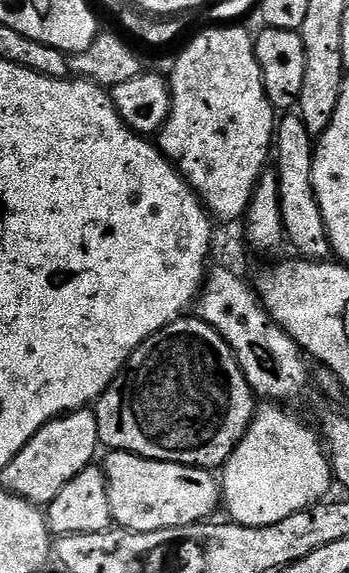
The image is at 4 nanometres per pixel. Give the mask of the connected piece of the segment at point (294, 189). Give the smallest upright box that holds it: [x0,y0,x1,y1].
[272,114,331,260]

